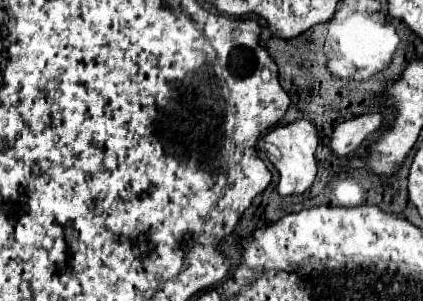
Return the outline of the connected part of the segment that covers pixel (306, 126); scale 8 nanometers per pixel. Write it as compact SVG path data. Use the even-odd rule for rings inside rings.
M295 120L287 126L277 126L259 140L259 148L267 154L267 158L281 174L277 184L277 194L281 196L303 194L307 188L311 188L311 184L317 178L317 160L315 160L317 144L319 144L317 130L309 120Z

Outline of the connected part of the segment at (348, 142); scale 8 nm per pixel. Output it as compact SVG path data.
M371 112L371 114L357 116L353 120L347 120L335 128L335 132L331 134L329 146L337 156L345 156L345 154L357 150L383 124L385 124L383 112Z

